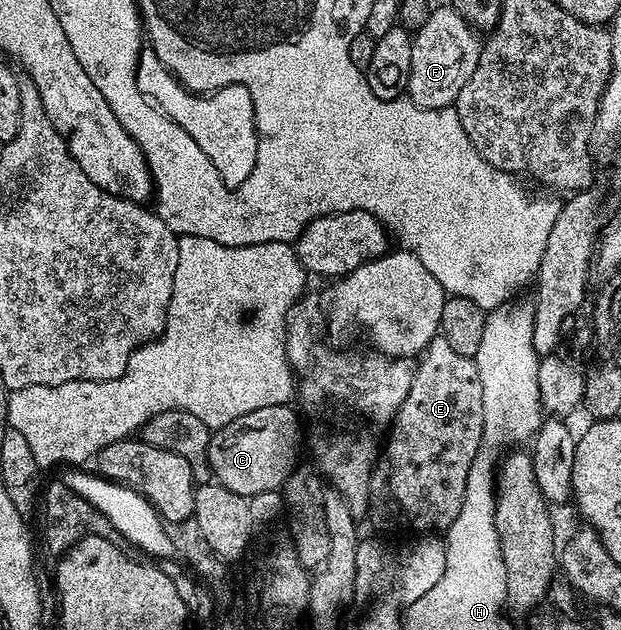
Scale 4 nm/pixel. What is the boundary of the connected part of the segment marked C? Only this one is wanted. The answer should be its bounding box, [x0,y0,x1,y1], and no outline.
[208,405,304,499]

